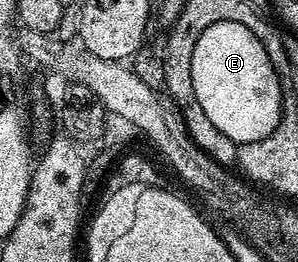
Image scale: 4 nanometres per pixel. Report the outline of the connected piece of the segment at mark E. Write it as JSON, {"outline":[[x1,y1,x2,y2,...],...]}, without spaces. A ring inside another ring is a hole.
{"outline":[[214,22,192,51,192,88,204,116,237,144,264,140,282,115,282,85,264,52,264,44,235,22]]}

